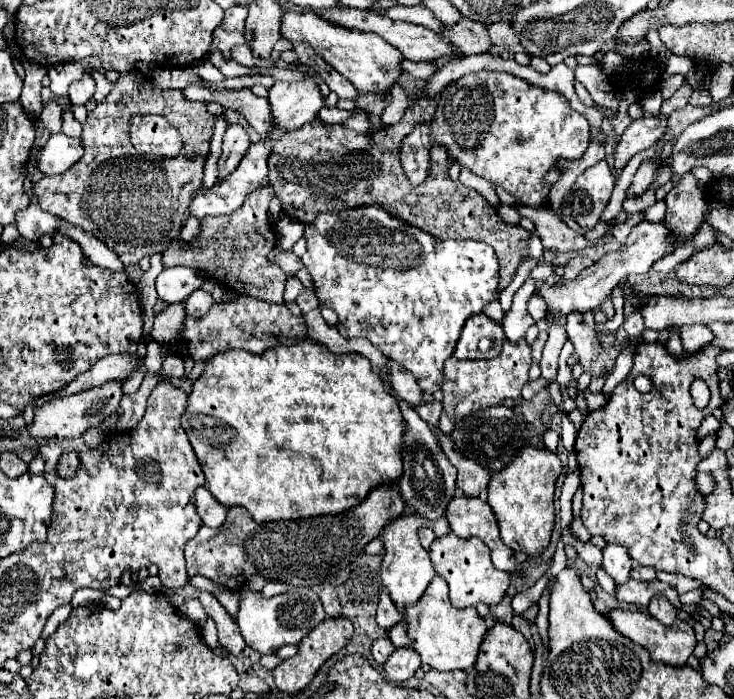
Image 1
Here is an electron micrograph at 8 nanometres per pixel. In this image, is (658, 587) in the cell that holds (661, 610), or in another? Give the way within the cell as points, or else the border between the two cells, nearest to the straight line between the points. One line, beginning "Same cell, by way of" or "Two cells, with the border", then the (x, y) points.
Two cells, with the border (647, 608), (648, 604), (650, 603), (650, 600), (656, 594), (663, 594), (677, 608), (677, 611)

